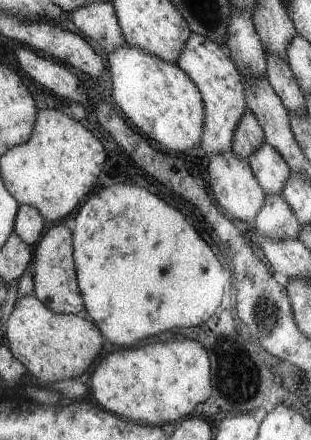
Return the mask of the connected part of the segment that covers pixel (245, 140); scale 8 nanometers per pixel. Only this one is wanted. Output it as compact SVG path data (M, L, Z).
M245 110L245 114L243 114L243 118L241 118L241 122L239 122L239 126L233 135L231 145L233 154L237 158L243 158L247 161L247 158L253 152L257 152L263 143L265 143L264 132L261 130L257 118L251 110Z

